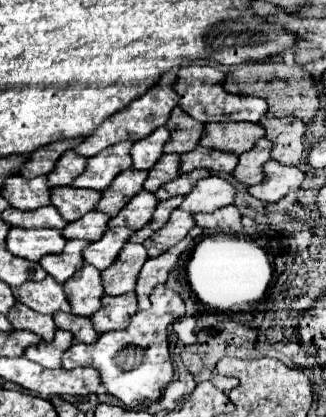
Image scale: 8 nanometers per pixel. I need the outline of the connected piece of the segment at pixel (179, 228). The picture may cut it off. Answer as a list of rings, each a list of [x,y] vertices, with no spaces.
[[[176,208],[172,214],[170,214],[170,220],[164,224],[164,228],[156,230],[146,242],[146,250],[148,250],[148,256],[154,258],[154,256],[160,256],[164,254],[166,250],[170,250],[172,246],[176,246],[178,242],[182,242],[182,238],[186,238],[186,234],[196,226],[194,218],[190,212],[184,212],[180,208]]]

